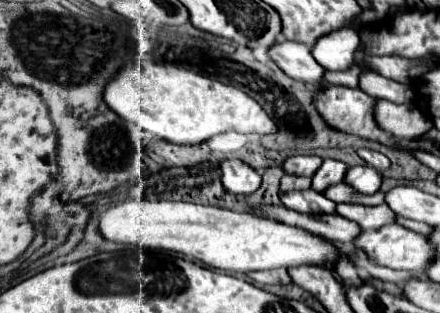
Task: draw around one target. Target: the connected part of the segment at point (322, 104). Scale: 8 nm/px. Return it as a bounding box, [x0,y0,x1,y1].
[316,85,396,147]

